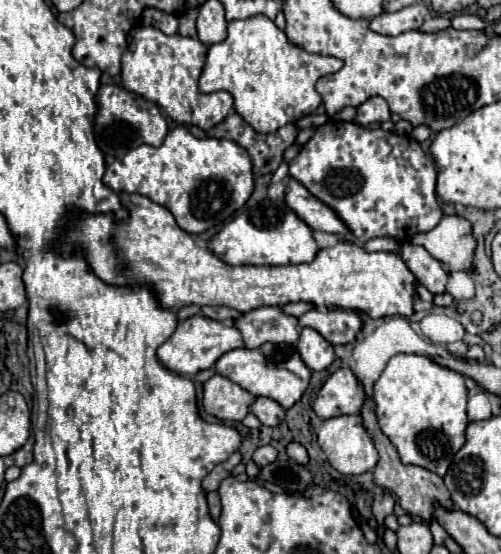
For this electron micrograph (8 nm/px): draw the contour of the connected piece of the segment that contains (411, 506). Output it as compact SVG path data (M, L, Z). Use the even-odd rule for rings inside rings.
M366 395L364 405L360 409L360 417L364 421L364 427L366 427L368 435L370 435L370 439L374 441L374 445L376 445L376 449L380 453L380 459L378 459L378 465L376 465L378 469L374 469L374 483L376 485L380 485L380 487L392 491L394 495L398 495L402 507L410 515L418 515L424 521L432 519L432 501L434 499L436 501L444 501L444 505L448 505L448 509L454 507L452 501L448 501L448 489L446 489L446 485L444 485L444 481L442 481L440 475L436 475L436 473L432 473L432 471L428 471L428 469L424 469L420 465L404 465L400 461L396 447L388 441L388 437L384 437L384 433L376 425L376 415L374 415L374 409L372 409L372 399L368 395Z

